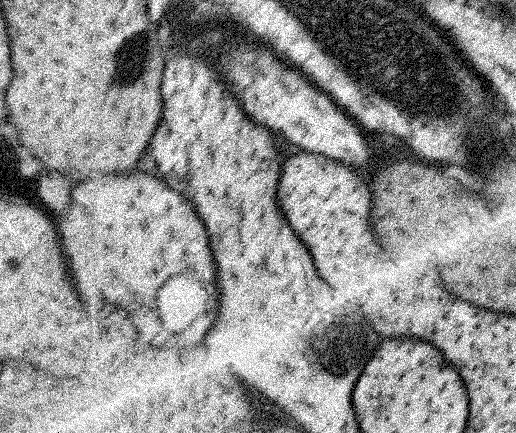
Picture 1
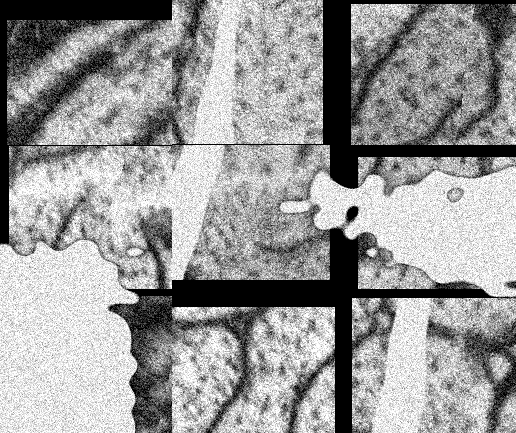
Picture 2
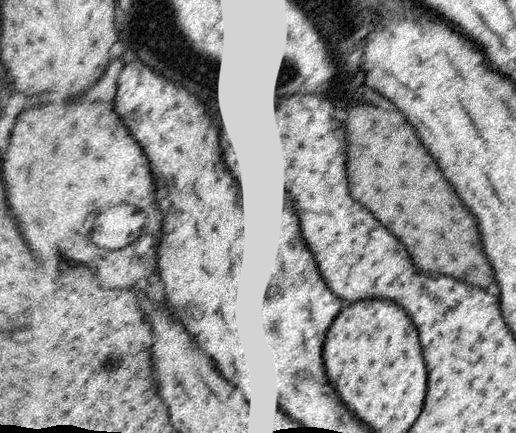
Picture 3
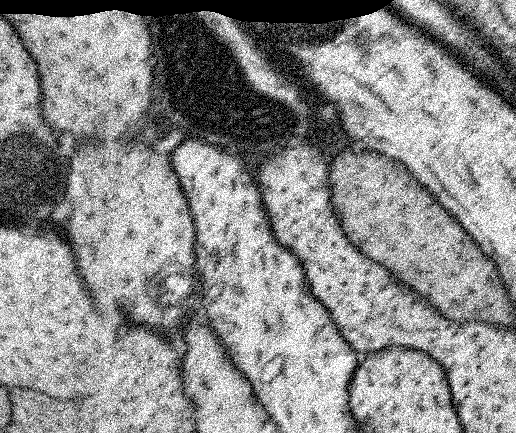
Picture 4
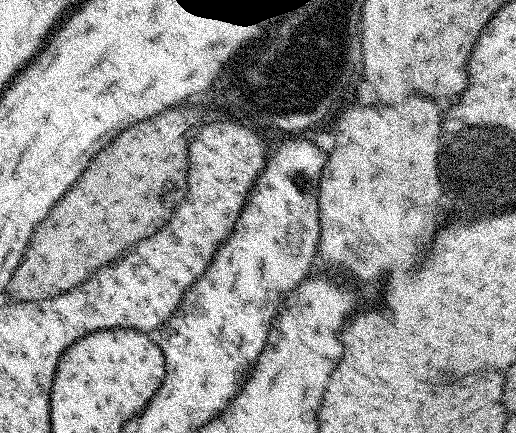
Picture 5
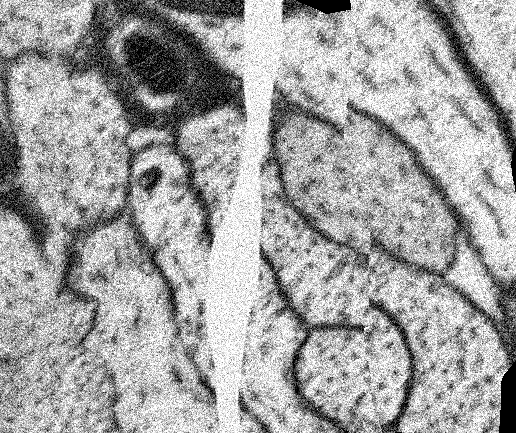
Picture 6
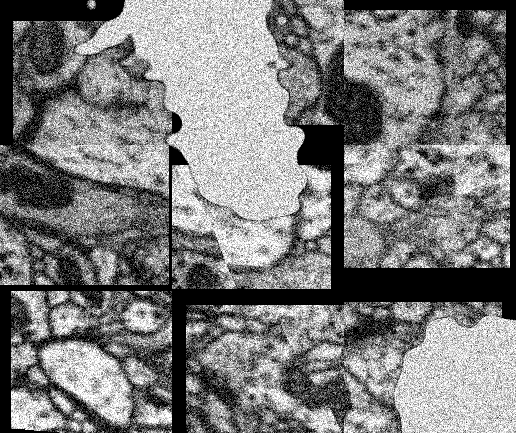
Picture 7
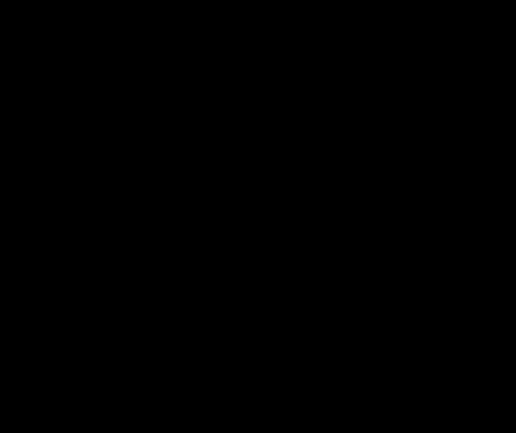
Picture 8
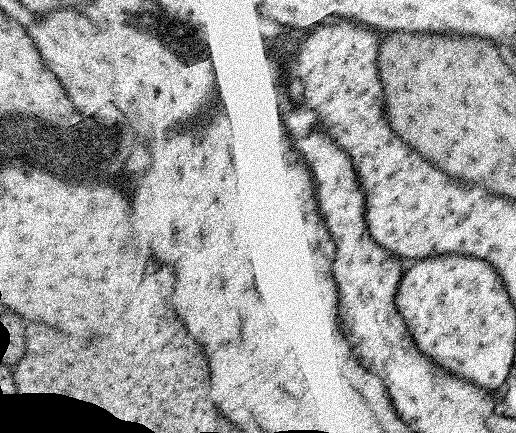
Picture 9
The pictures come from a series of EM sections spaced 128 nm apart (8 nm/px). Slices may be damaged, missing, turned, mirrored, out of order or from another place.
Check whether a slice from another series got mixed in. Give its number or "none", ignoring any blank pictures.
7

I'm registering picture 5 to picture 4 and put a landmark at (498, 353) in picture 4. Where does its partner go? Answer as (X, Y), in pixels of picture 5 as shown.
(11, 337)

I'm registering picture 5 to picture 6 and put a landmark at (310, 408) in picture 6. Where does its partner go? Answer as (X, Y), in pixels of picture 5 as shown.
(148, 407)

